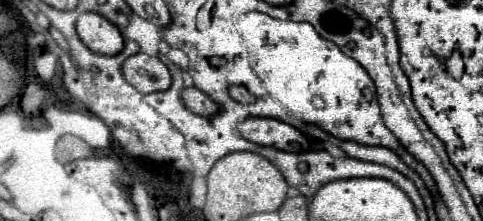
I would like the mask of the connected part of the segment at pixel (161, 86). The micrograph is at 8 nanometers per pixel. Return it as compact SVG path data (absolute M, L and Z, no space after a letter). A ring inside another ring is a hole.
M136 53L128 57L122 65L122 73L124 79L142 95L166 91L172 83L168 67L158 57L150 57L146 53Z

